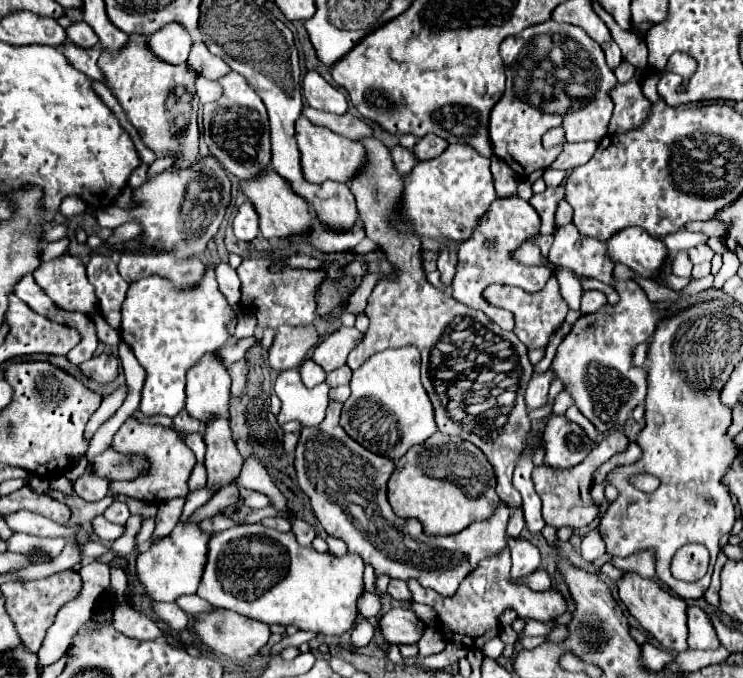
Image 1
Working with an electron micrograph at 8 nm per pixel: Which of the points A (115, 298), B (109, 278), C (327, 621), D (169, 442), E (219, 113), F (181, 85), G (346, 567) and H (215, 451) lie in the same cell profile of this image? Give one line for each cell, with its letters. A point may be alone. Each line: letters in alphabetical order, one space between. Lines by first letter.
A B
C G
D
E
F
H

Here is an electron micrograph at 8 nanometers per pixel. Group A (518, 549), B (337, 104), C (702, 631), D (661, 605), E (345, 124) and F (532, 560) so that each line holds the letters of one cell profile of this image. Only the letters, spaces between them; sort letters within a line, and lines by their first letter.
A F
B
C
D
E

